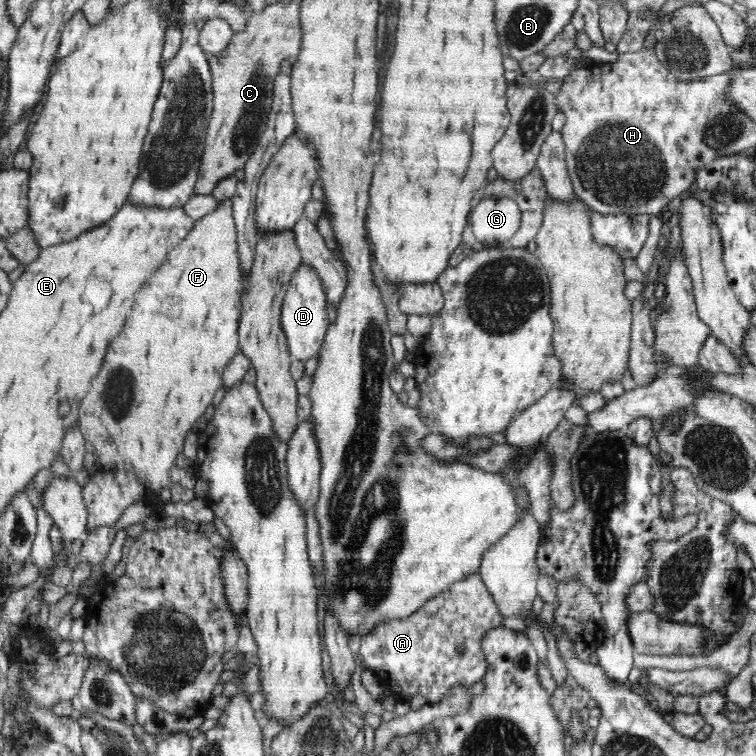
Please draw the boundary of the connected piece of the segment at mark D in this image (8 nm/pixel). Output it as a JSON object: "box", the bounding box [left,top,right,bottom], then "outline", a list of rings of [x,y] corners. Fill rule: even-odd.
{"box":[281,262,330,361],"outline":[[[301,262],[301,266],[294,272],[292,281],[289,283],[281,308],[282,331],[288,340],[288,351],[292,361],[307,361],[319,355],[330,324],[326,314],[326,304],[327,299],[320,277],[312,267]]]}

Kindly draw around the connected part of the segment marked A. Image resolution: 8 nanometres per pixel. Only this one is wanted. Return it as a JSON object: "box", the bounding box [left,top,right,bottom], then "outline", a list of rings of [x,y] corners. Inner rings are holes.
{"box":[359,573,502,703],"outline":[[[476,573],[450,584],[448,590],[426,600],[414,614],[404,620],[378,622],[378,628],[360,638],[359,652],[366,667],[379,678],[385,692],[396,700],[409,702],[413,696],[420,694],[427,703],[440,702],[450,688],[458,684],[468,688],[485,677],[487,662],[481,651],[481,640],[490,629],[502,626],[502,615],[497,604],[482,577]],[[459,646],[463,647],[463,652],[459,651]]]}

